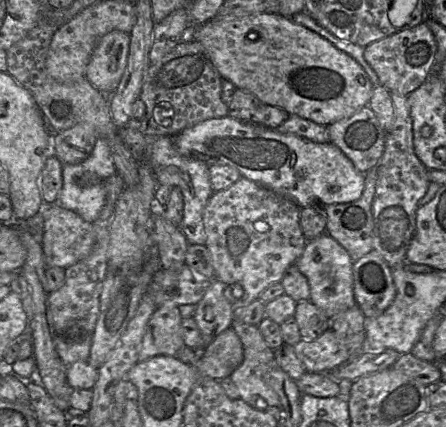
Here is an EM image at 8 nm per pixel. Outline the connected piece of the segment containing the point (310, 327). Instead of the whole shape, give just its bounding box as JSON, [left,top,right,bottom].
[294,300,330,340]

